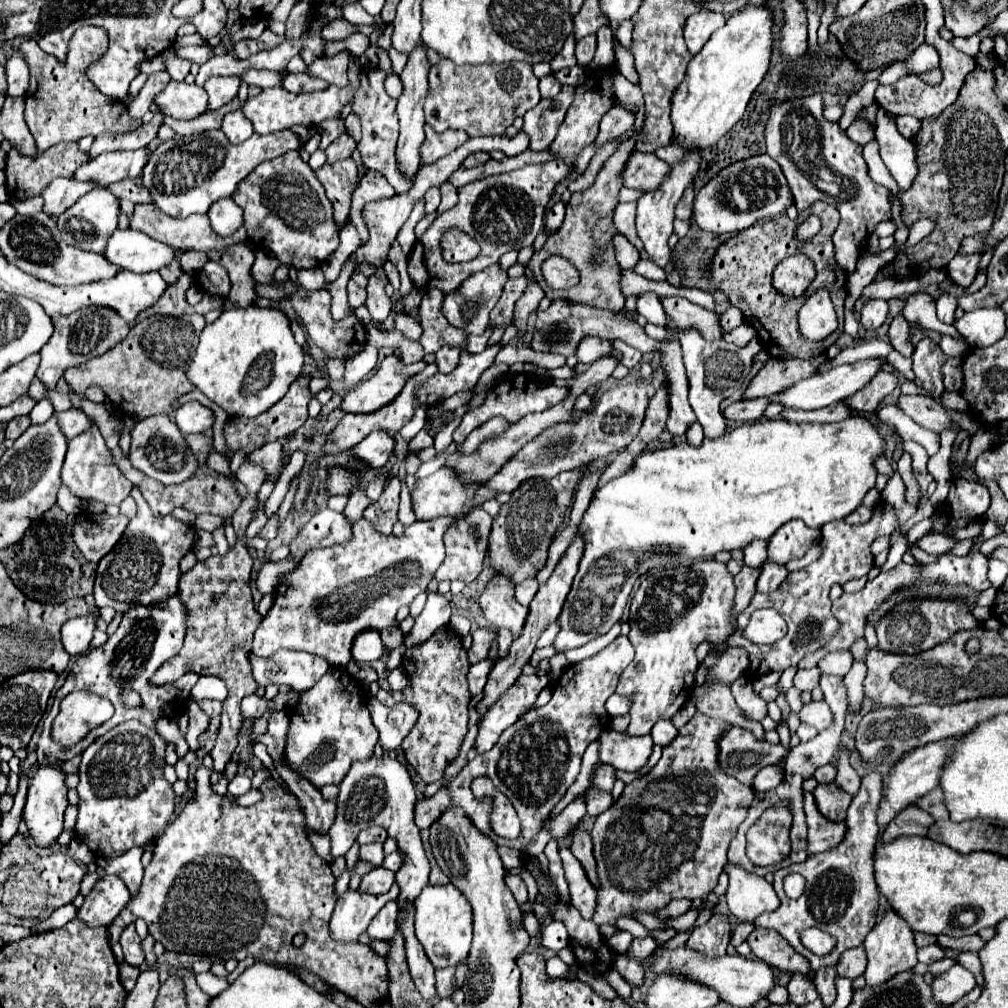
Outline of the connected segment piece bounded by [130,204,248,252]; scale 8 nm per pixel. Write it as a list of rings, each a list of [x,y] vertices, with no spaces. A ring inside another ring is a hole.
[[[140,204],[140,206],[134,208],[134,214],[130,218],[130,228],[132,230],[140,230],[140,232],[152,236],[158,242],[176,246],[176,248],[180,248],[184,252],[188,252],[188,250],[208,252],[212,248],[224,250],[226,246],[244,242],[248,238],[244,226],[235,232],[233,236],[222,238],[222,236],[216,236],[216,232],[210,228],[210,220],[208,220],[206,214],[204,216],[188,216],[184,220],[178,220],[178,218],[168,218],[166,214],[160,214],[160,210],[156,210],[156,206],[150,206],[150,204]]]

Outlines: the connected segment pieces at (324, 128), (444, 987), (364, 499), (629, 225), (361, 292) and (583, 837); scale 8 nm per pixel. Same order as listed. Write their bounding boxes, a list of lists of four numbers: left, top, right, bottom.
[[318,105,351,150],[436,968,456,998],[344,488,370,522],[614,202,642,250],[347,278,367,309],[572,828,600,890]]

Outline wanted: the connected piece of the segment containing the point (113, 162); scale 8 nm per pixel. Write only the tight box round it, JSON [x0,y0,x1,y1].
[74,148,148,186]

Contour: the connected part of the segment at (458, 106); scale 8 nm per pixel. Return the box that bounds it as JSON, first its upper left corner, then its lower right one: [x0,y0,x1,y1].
[424,58,540,136]

